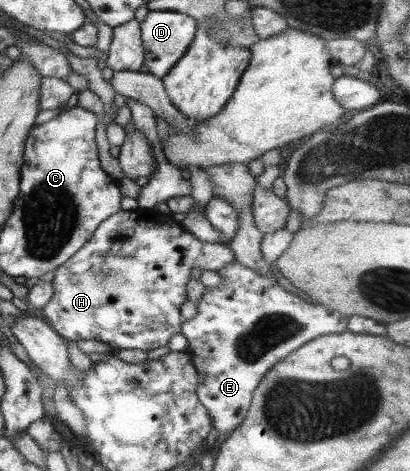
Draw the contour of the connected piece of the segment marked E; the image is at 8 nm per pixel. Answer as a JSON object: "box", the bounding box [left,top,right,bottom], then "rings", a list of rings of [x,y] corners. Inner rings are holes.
{"box":[179,259,348,434],"rings":[[[236,259],[224,264],[215,273],[223,283],[212,290],[204,290],[200,300],[196,302],[196,315],[189,320],[183,320],[179,333],[188,342],[184,352],[189,356],[197,374],[197,401],[207,410],[216,432],[228,434],[246,416],[252,391],[275,362],[313,338],[346,331],[348,317],[323,304],[308,304],[300,300],[298,296],[284,290],[287,288],[284,283],[277,283],[272,277],[258,274]]]}

